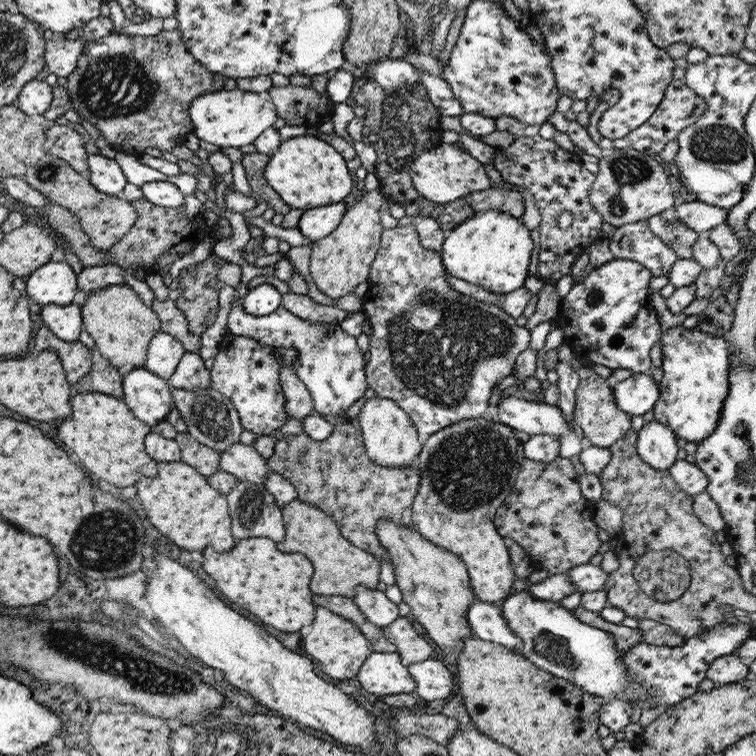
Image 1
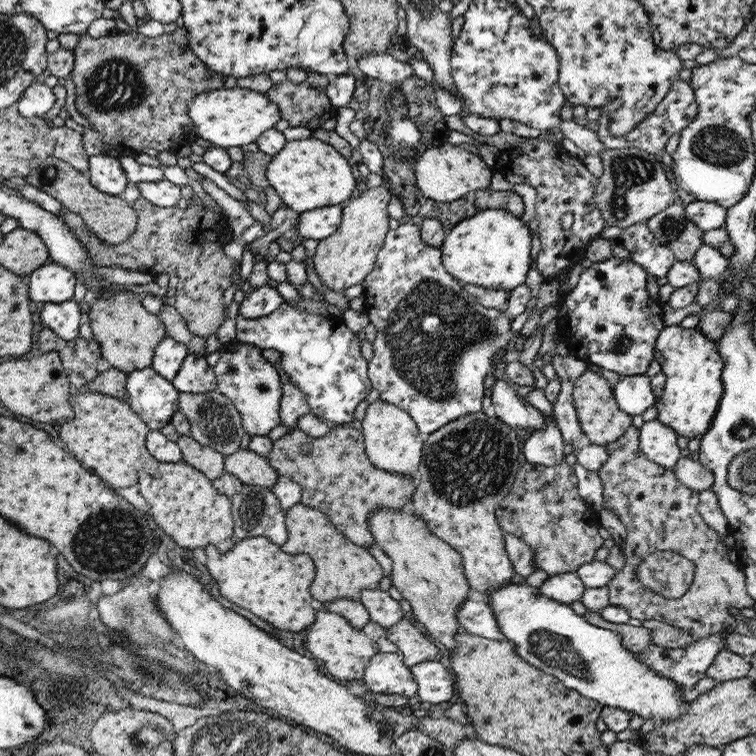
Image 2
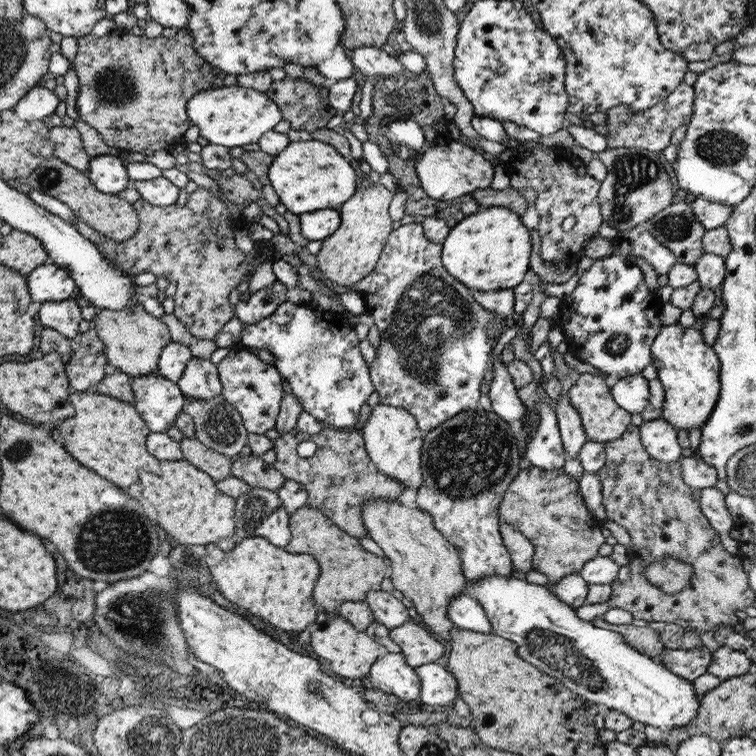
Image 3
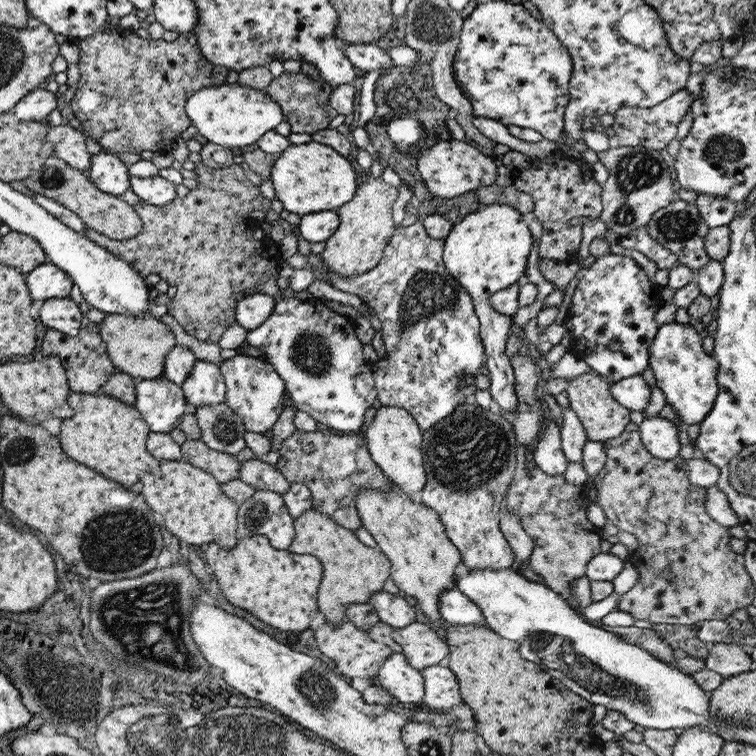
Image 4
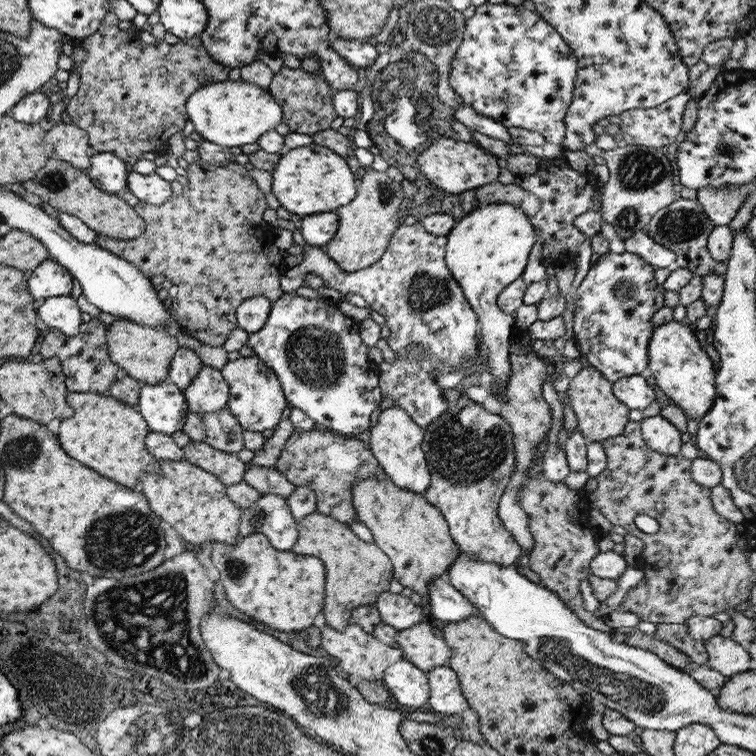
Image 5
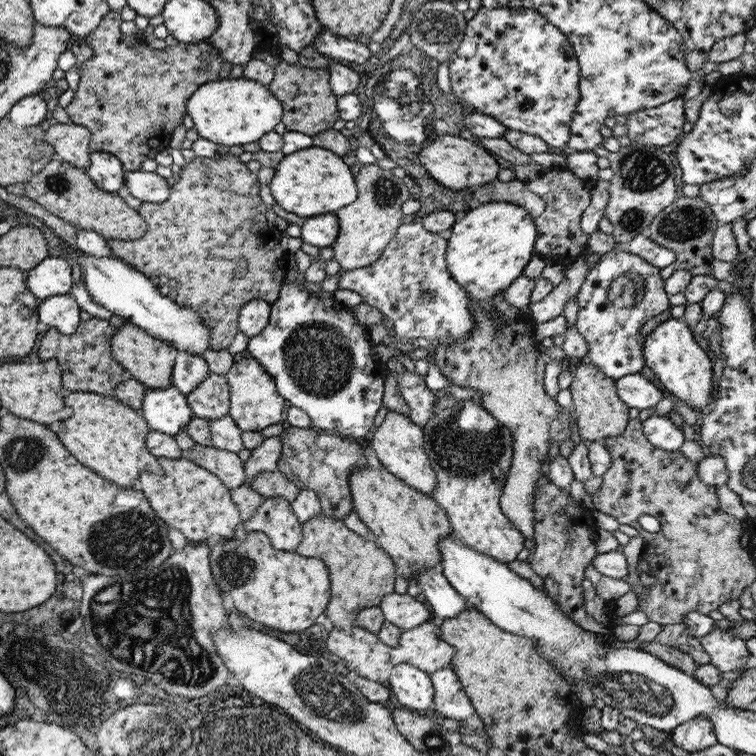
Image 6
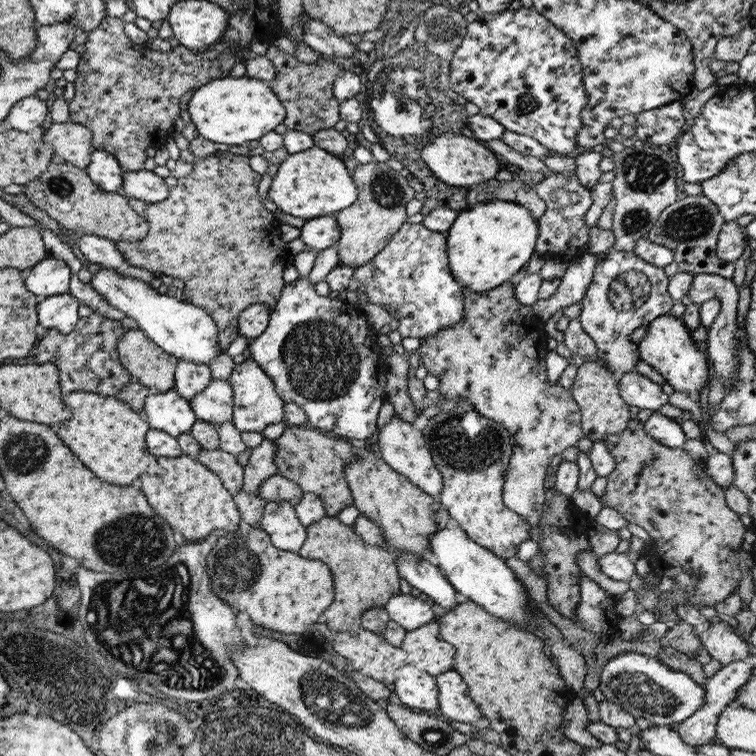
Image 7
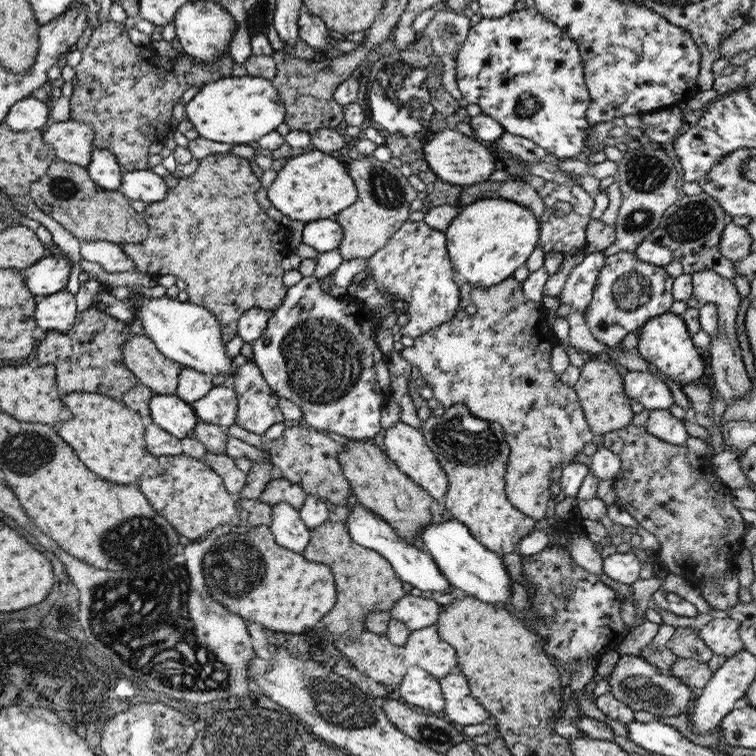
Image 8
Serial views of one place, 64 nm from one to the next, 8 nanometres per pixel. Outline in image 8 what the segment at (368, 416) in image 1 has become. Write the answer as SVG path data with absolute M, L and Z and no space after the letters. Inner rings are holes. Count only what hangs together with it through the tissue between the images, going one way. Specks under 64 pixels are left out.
M401 421L394 424L391 428L385 428L383 434L383 452L387 458L395 463L395 466L408 476L416 485L419 485L429 496L436 501L443 502L445 491L448 487L448 480L444 470L439 466L438 460L431 452L431 449L425 444L422 432Z

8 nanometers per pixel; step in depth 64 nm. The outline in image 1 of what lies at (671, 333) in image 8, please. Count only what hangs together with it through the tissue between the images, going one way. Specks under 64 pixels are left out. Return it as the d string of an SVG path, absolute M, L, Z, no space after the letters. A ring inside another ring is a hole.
M681 325L668 328L660 334L659 342L662 377L658 381L659 396L652 406L653 420L664 424L674 432L676 438L686 442L699 442L715 430L723 399L728 391L729 354L726 339L709 336L697 328L686 329Z

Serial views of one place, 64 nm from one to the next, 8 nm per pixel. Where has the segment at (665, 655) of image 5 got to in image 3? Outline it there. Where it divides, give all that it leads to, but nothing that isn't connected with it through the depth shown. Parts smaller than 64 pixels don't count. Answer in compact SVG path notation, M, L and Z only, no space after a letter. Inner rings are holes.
M601 616L595 617L590 623L596 628L618 633L629 648L635 648L635 651L641 652L652 659L660 656L661 651L663 651L661 642L657 640L657 634L647 626L639 627L631 625L631 623L607 624Z

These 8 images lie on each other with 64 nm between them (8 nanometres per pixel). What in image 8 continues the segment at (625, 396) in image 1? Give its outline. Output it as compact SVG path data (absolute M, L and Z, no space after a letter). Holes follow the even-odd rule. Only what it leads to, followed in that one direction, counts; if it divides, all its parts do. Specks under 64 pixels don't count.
M622 371L621 377L625 396L639 402L644 409L667 409L674 404L671 390L655 375Z

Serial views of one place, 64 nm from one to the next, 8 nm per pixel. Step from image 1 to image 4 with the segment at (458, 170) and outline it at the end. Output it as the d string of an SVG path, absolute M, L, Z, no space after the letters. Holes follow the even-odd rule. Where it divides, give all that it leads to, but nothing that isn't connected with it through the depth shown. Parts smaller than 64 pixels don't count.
M447 136L432 145L419 155L416 161L417 171L430 193L441 198L449 198L470 194L476 188L494 184L496 165L492 158L484 155L484 152Z

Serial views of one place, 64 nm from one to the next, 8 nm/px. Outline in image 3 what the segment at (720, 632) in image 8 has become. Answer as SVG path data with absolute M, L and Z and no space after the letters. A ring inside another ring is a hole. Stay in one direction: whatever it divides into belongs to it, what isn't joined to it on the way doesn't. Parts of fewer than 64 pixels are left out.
M717 646L711 653L706 671L722 681L747 673L751 664L750 658L743 652L731 650L727 646Z

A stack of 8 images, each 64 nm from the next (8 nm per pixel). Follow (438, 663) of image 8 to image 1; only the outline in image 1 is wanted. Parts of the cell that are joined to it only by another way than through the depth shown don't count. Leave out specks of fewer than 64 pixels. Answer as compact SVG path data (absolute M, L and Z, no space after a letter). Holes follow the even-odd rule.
M397 617L391 624L382 628L383 636L399 653L403 666L427 660L434 654L433 648L425 641L405 617Z

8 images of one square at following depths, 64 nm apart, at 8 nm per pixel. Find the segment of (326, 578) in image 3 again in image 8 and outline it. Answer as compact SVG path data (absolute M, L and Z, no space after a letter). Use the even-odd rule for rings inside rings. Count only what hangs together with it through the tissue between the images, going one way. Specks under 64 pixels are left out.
M335 518L310 530L309 542L300 555L311 563L323 564L330 569L337 596L335 606L321 622L335 622L325 626L332 633L357 638L365 631L364 618L370 612L389 613L391 605L405 595L402 581L393 573L389 561L351 540L347 527Z

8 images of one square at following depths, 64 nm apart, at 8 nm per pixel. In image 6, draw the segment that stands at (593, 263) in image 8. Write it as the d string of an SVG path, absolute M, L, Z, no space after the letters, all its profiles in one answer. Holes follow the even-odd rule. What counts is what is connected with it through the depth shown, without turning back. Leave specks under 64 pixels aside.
M577 258L573 263L566 266L564 277L557 286L551 289L551 292L548 292L541 300L528 304L530 316L535 323L561 317L565 303L569 302L579 292L590 269L588 264L589 262L585 259Z

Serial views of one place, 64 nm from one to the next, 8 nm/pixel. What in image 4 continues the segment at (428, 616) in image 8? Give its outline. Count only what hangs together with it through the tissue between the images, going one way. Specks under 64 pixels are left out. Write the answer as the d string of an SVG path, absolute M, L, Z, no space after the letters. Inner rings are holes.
M380 591L371 595L368 603L372 605L378 620L392 630L407 627L415 620L416 607L411 607L397 595Z

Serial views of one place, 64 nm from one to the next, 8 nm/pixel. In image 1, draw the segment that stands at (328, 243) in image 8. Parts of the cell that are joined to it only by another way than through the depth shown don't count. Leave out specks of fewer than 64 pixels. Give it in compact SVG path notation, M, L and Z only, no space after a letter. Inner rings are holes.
M344 201L309 208L301 214L296 228L313 242L324 239L337 228L344 210Z

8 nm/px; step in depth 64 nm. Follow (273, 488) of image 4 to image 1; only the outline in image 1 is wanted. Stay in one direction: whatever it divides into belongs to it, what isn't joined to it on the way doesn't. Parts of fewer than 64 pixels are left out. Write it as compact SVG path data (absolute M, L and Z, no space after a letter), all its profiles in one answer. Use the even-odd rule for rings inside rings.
M240 442L219 452L219 469L232 474L238 481L261 485L270 471L264 459L251 445Z

